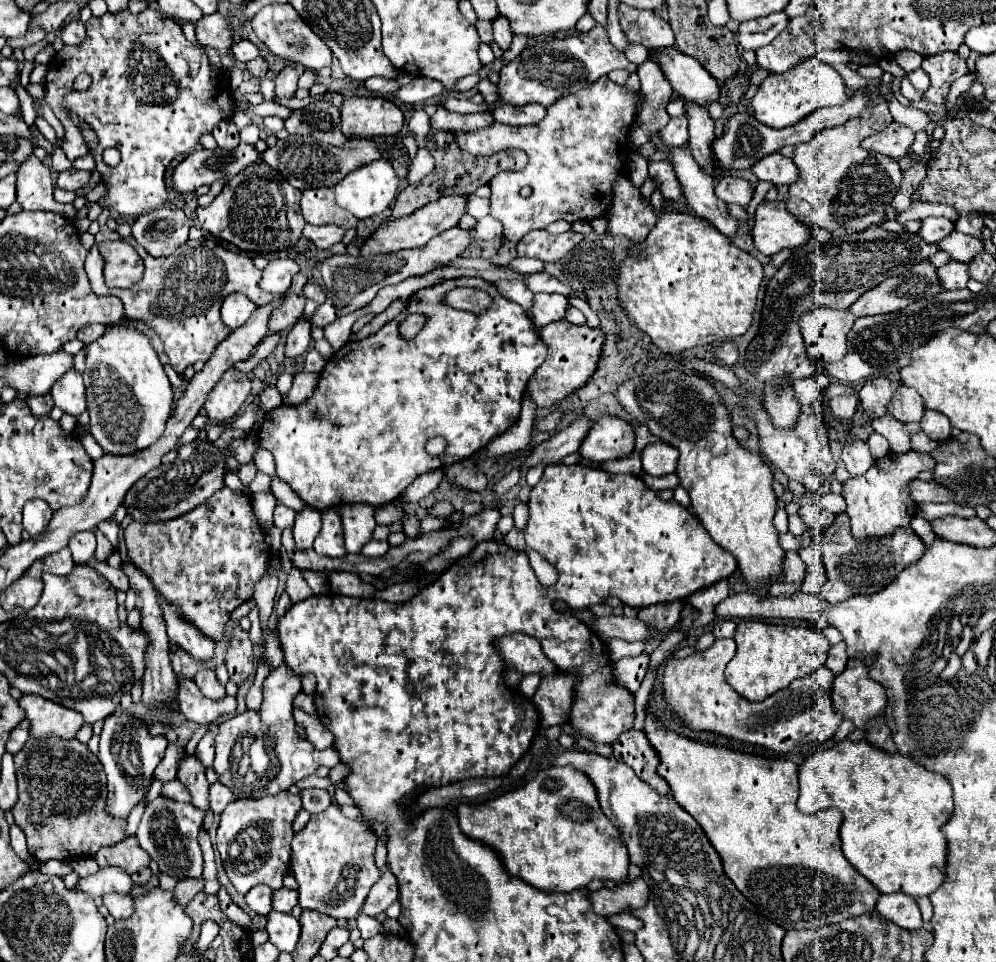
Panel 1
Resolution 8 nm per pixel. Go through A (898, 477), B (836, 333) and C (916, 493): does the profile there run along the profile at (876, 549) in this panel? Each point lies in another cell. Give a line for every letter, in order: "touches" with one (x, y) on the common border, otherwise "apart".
A: touches (880, 538)
B: apart
C: apart

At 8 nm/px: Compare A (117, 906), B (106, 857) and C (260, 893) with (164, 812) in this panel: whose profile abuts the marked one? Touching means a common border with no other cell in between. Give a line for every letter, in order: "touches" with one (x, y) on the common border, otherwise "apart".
A: apart
B: touches (142, 847)
C: apart

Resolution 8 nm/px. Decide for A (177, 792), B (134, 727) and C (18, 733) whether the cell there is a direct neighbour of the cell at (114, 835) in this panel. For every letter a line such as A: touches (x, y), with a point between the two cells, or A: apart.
A: apart
B: touches (107, 790)
C: touches (23, 747)

